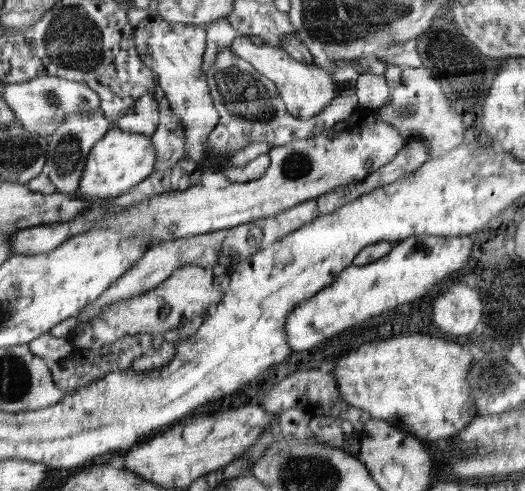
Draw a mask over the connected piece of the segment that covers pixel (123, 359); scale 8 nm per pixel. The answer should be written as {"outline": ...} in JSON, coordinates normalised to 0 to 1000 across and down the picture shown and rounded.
{"outline":[[[270,678],[236,684],[236,688],[213,701],[196,703],[189,709],[141,709],[130,725],[103,735],[90,735],[90,741],[95,758],[99,758],[99,770],[107,778],[107,788],[118,790],[118,794],[135,794],[196,770],[215,749],[236,754],[248,747],[248,741],[259,729],[290,719],[290,690],[293,690],[293,684],[286,678]]]}

